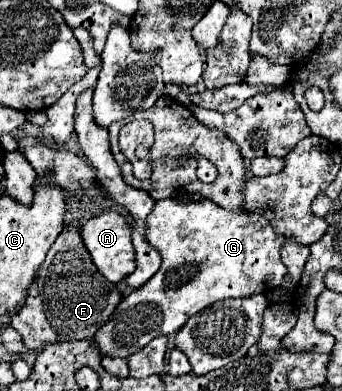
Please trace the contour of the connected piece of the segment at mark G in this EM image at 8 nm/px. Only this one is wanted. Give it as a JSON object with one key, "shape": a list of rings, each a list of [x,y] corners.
{"shape":[[[173,198],[157,200],[151,214],[147,216],[147,240],[151,242],[153,248],[159,250],[163,260],[161,268],[145,286],[135,288],[131,294],[127,294],[119,302],[117,312],[113,312],[109,320],[95,332],[93,342],[99,348],[101,356],[129,358],[131,354],[147,346],[153,338],[161,334],[169,336],[179,332],[193,314],[211,306],[213,302],[225,300],[225,298],[267,294],[279,288],[287,276],[287,268],[283,266],[279,256],[285,236],[275,234],[271,224],[261,214],[229,212],[213,204],[211,200],[201,200],[191,204],[179,204]]]}

